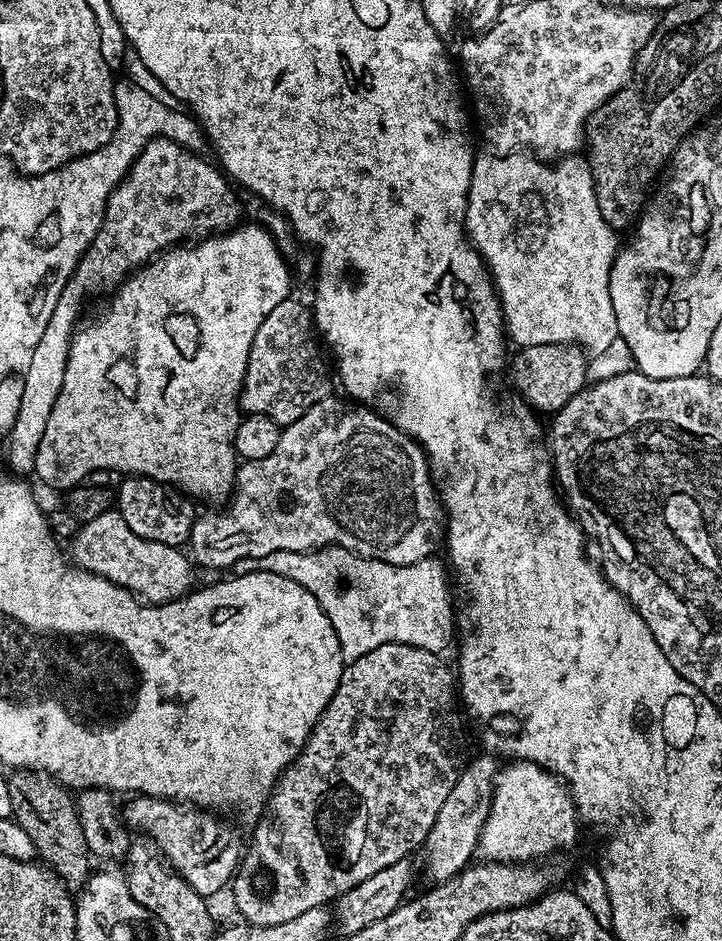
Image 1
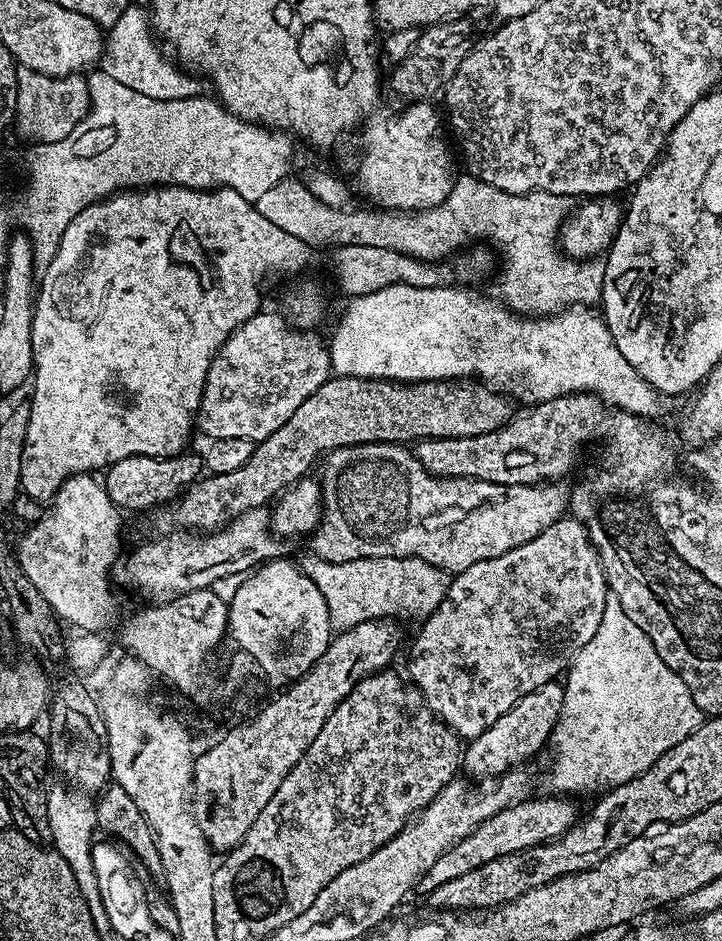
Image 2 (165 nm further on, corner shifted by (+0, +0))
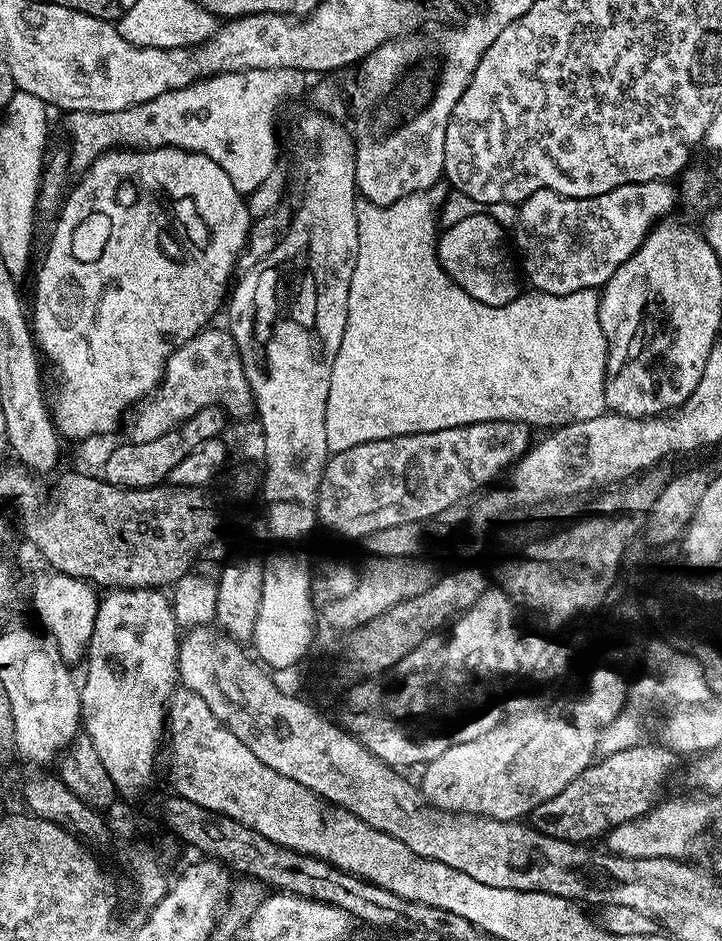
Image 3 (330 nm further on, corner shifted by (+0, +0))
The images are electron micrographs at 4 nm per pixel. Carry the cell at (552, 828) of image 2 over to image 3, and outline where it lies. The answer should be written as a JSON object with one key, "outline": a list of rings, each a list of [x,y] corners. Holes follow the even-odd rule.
{"outline":[[[641,742],[634,745],[633,748],[618,750],[618,754],[600,756],[589,768],[582,770],[582,774],[578,774],[578,778],[574,778],[574,782],[570,782],[570,786],[566,786],[566,790],[562,790],[562,794],[554,794],[554,798],[550,798],[550,802],[542,802],[542,806],[538,806],[532,811],[531,827],[559,840],[587,845],[592,842],[588,840],[596,840],[599,836],[600,839],[607,837],[612,829],[651,812],[665,795],[664,787],[667,786],[668,779],[671,778],[672,771],[676,768],[678,756],[677,753],[671,752],[659,743],[656,743],[657,745],[648,743]]]}

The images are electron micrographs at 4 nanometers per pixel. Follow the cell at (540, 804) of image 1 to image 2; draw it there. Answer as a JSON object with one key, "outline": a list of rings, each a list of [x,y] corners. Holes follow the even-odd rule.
{"outline":[[[611,594],[606,598],[606,610],[602,610],[602,622],[598,626],[598,634],[594,634],[594,638],[590,638],[590,642],[586,642],[586,646],[582,646],[580,653],[572,659],[566,669],[567,676],[568,681],[564,680],[562,684],[564,701],[561,716],[548,738],[550,750],[552,748],[552,769],[548,772],[548,784],[552,787],[549,789],[556,794],[596,791],[596,793],[603,794],[618,787],[619,784],[630,782],[646,770],[650,770],[650,766],[654,766],[654,762],[658,762],[658,758],[662,758],[662,754],[666,754],[674,746],[678,746],[678,742],[682,742],[682,738],[690,738],[690,734],[694,734],[694,730],[698,730],[706,719],[706,714],[694,702],[686,682],[682,682],[682,678],[678,678],[678,674],[674,670],[670,670],[670,666],[666,666],[666,662],[662,662],[662,658],[658,658],[658,650],[654,646],[654,642],[645,634],[642,626],[637,626],[630,619],[630,614],[626,614],[626,610],[622,610],[622,602],[618,602],[618,598]]]}

